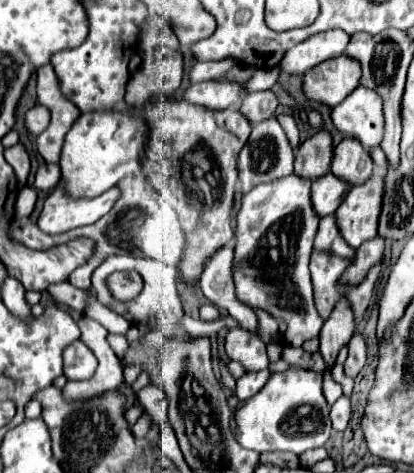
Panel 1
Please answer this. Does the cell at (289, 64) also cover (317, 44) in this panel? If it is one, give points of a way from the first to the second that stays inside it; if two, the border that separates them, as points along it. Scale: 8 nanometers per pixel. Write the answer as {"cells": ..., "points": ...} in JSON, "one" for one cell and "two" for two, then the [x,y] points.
{"cells":"one","points":[[308,60]]}

